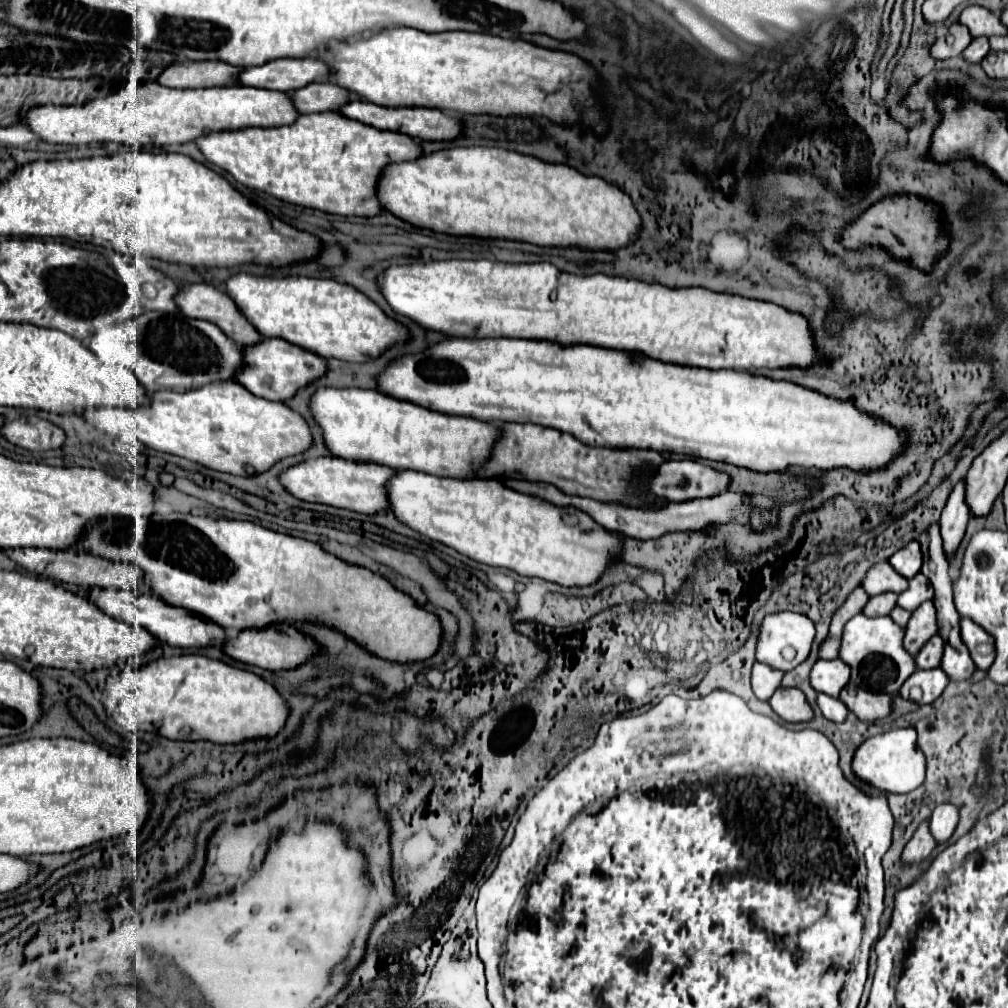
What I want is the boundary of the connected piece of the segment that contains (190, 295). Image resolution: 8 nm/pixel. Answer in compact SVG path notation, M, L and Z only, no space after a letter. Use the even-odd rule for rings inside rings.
M189 284L185 286L179 294L177 294L177 306L185 316L191 318L201 318L201 320L209 320L213 324L217 324L233 342L237 342L239 346L253 346L259 344L263 340L263 336L255 330L255 326L251 326L251 322L243 316L243 312L237 308L237 304L233 302L233 298L229 298L229 294L225 294L223 290L209 286L209 284Z

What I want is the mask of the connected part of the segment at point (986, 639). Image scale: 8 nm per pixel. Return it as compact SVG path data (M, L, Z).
M961 618L961 638L967 644L979 670L987 670L995 660L995 638L969 618Z

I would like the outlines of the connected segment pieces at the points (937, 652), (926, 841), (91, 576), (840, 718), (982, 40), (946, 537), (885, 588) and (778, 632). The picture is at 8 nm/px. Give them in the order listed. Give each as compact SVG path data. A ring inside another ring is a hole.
M935 634L925 646L923 650L915 656L917 668L921 670L931 670L937 668L941 664L941 656L943 656L943 638L939 634Z
M927 818L925 822L919 824L913 838L907 842L907 846L903 850L903 862L907 862L907 864L921 862L933 852L933 848L935 848L935 838L929 830L929 818Z
M19 548L19 550L5 550L7 556L11 556L21 568L27 572L35 572L47 578L55 578L67 584L83 586L83 588L115 588L115 590L133 590L139 594L153 594L147 586L144 572L139 566L127 564L127 562L111 562L93 554L77 554L77 552L57 552L57 550L39 550L39 548ZM143 580L143 590L139 582Z
M819 694L817 698L817 704L823 712L823 716L831 722L845 722L847 718L847 706L839 700L839 698L833 698L833 696L827 696L827 694Z
M979 36L979 38L973 38L971 44L963 50L963 56L965 60L977 64L987 56L987 52L989 52L989 40L985 36Z
M959 482L947 500L947 506L941 514L939 520L939 530L941 530L941 540L943 540L943 552L947 556L947 560L951 560L965 536L965 528L969 522L969 510L965 508L963 502L963 488L965 482Z
M881 562L869 570L869 574L861 586L865 588L865 592L869 596L877 596L883 592L901 594L909 588L909 580L903 578L901 574L897 574L889 562Z
M779 612L779 614L765 616L765 620L761 624L759 644L757 644L757 660L765 662L773 670L789 672L789 670L793 670L795 666L799 666L809 656L813 640L815 640L815 626L803 614Z

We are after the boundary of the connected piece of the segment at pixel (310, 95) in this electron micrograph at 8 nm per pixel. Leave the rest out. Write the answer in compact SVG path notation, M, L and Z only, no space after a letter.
M321 82L291 92L291 98L301 114L311 114L311 112L339 112L339 108L349 102L349 94L351 94L349 90L337 84Z

